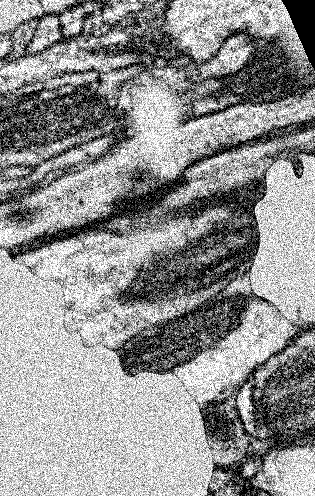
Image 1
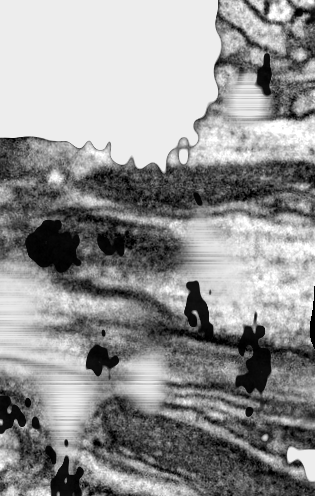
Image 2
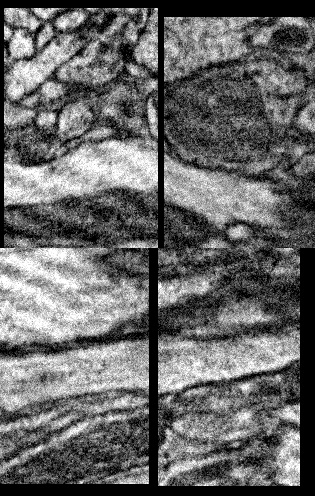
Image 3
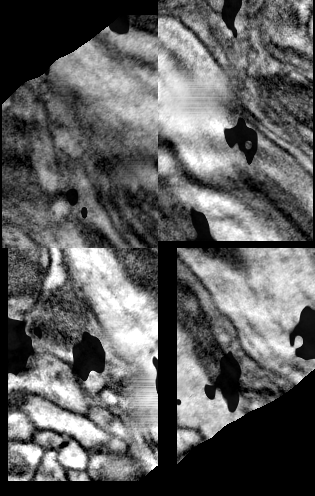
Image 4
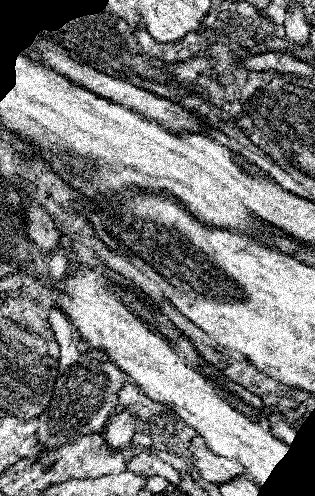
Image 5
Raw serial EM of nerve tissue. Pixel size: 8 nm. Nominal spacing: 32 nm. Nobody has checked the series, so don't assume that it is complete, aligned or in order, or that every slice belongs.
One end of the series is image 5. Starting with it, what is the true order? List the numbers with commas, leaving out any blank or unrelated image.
5, 4, 2, 1, 3

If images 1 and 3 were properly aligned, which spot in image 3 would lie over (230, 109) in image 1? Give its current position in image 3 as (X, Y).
(269, 371)

